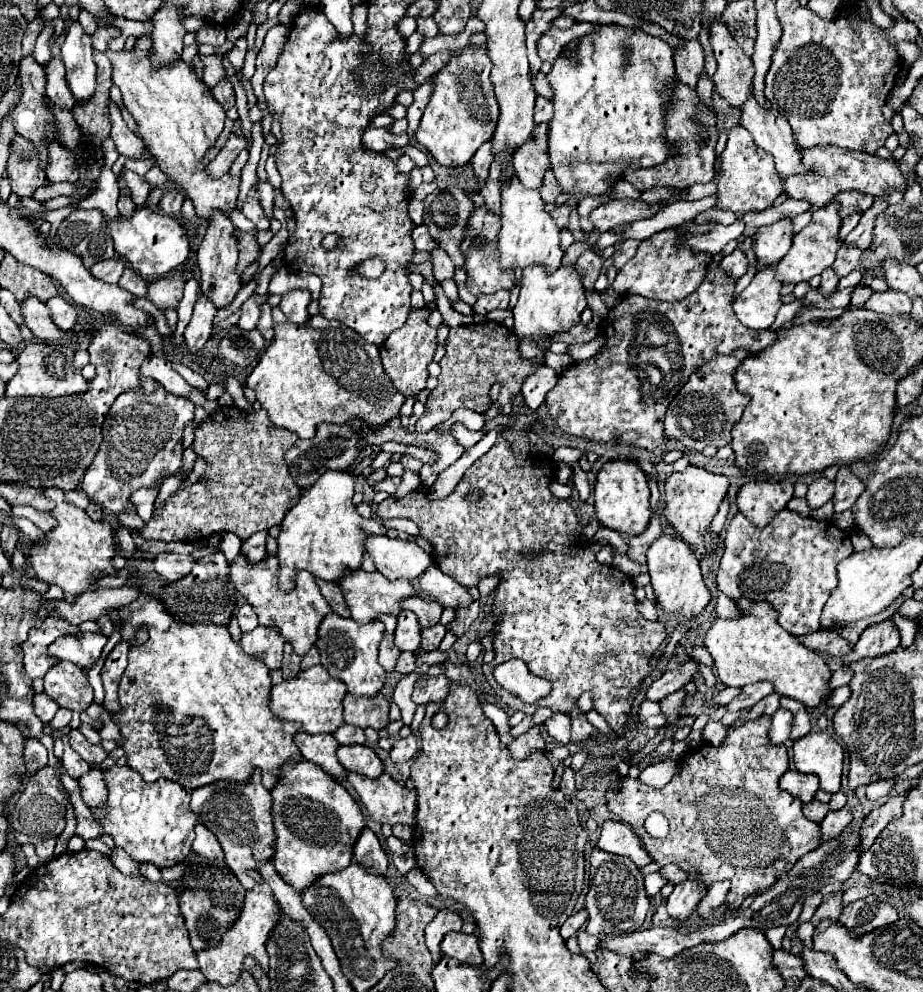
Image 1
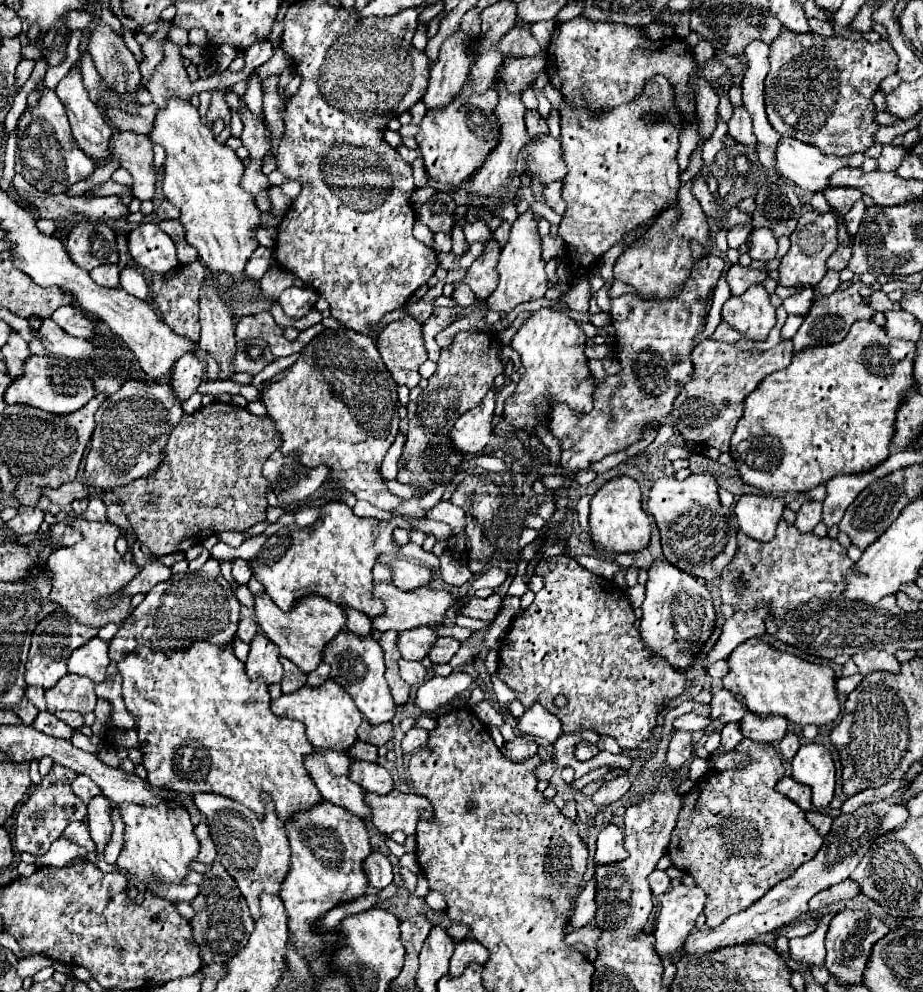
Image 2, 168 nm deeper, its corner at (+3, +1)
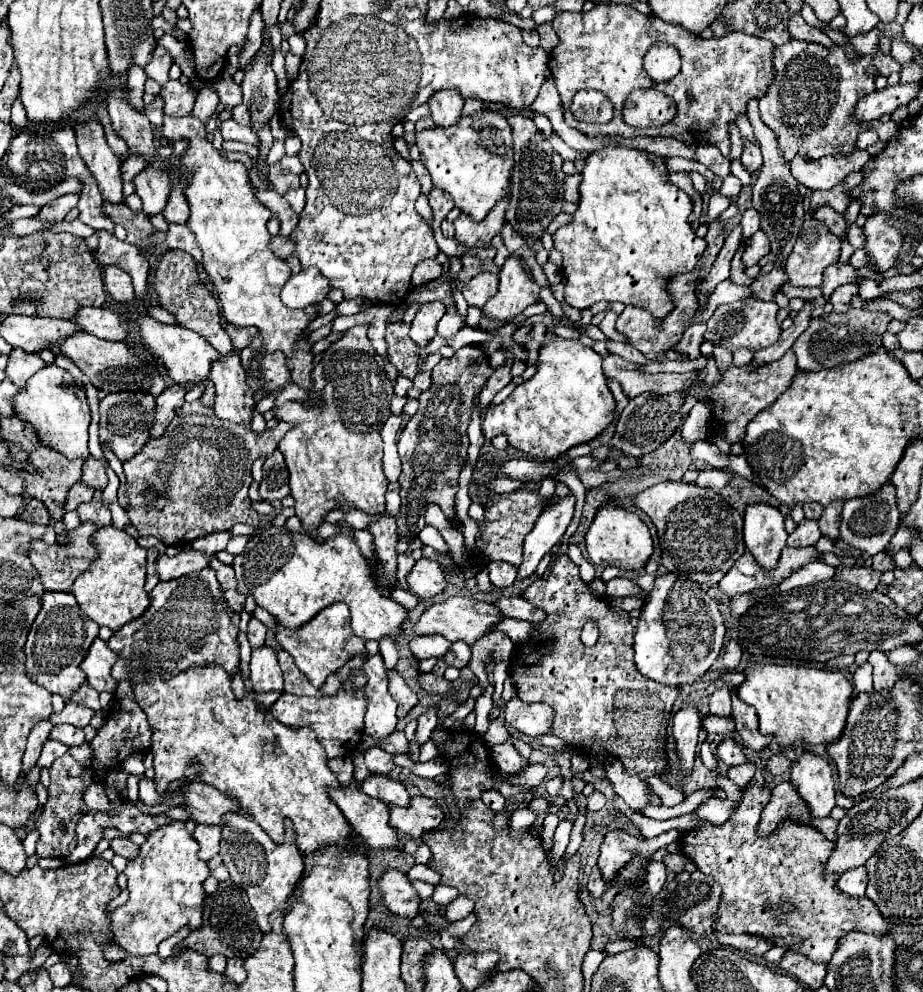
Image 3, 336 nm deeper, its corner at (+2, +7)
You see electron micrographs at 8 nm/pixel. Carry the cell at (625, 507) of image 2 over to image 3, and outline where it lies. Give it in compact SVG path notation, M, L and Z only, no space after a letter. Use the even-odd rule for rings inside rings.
M613 500L603 502L601 508L597 510L593 524L589 526L589 532L585 536L585 546L589 560L595 566L617 566L627 570L643 568L649 556L653 554L653 540L647 524L635 512L617 506Z

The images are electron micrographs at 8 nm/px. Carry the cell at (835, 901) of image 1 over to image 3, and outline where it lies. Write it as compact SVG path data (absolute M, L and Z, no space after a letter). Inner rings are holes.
M723 934L719 936L719 942L723 946L731 946L735 950L743 950L743 952L757 954L757 956L763 956L773 946L771 940L765 940L755 934Z

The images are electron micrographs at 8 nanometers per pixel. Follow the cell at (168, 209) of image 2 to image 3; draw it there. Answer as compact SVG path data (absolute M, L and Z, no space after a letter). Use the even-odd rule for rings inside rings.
M185 177L181 178L173 190L171 190L171 196L167 200L167 206L163 210L163 216L167 222L179 222L179 224L185 224L187 222L187 216L189 216L189 208L187 208L187 200L183 196L183 188L185 187Z

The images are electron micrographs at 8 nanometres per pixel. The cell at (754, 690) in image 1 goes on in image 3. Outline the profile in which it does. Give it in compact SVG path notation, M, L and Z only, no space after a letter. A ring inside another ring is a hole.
M719 688L711 694L709 698L709 710L711 714L715 716L725 716L729 718L731 716L731 690L729 688Z

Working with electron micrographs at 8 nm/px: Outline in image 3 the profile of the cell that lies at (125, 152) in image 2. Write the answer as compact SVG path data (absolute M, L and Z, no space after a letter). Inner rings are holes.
M145 166L143 172L139 172L135 176L133 184L135 184L135 192L143 200L143 212L147 216L159 214L165 208L167 196L171 192L167 172L159 170L159 168L153 168L153 166Z

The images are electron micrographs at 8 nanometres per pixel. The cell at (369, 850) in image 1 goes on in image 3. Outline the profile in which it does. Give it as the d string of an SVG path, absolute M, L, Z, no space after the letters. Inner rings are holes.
M387 868L379 878L381 902L399 916L413 918L419 908L419 896L413 890L411 882L397 868Z

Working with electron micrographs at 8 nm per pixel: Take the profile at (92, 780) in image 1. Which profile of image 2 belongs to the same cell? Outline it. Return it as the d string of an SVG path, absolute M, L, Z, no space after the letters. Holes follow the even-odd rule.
M96 796L88 802L88 826L90 838L98 846L98 852L104 852L106 844L110 842L112 822L110 822L110 800L106 796Z

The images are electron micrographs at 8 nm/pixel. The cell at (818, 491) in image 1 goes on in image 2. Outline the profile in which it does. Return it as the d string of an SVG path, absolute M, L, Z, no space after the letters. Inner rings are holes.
M806 500L798 512L796 528L802 530L802 534L808 534L814 530L814 526L822 520L822 502Z

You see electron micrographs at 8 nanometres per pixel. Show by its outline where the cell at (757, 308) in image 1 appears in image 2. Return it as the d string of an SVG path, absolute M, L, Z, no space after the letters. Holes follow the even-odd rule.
M756 284L756 286L750 286L742 296L738 296L738 298L732 296L726 300L726 304L722 308L722 320L730 328L744 334L748 340L766 340L768 332L776 324L776 308L770 304L770 296L764 290L764 286Z

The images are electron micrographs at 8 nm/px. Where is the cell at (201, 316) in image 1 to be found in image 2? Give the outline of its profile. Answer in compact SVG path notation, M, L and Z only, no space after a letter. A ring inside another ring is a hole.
M184 354L176 362L174 372L170 376L170 386L174 390L174 396L178 396L180 402L186 402L198 390L198 384L202 382L202 374L204 374L204 364L198 362L198 356Z

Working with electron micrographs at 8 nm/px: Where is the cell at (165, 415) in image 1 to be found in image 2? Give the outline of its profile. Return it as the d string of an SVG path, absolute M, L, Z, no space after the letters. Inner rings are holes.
M126 380L96 412L96 430L90 440L86 462L86 484L98 492L106 492L154 472L162 460L168 434L180 422L182 414L184 410L166 380Z

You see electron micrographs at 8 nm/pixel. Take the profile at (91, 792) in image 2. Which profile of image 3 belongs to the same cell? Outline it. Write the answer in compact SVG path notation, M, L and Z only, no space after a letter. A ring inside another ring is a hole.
M99 782L89 784L85 794L83 794L83 798L85 798L85 804L89 806L89 810L93 810L93 812L109 810L109 798L105 794L105 788Z

